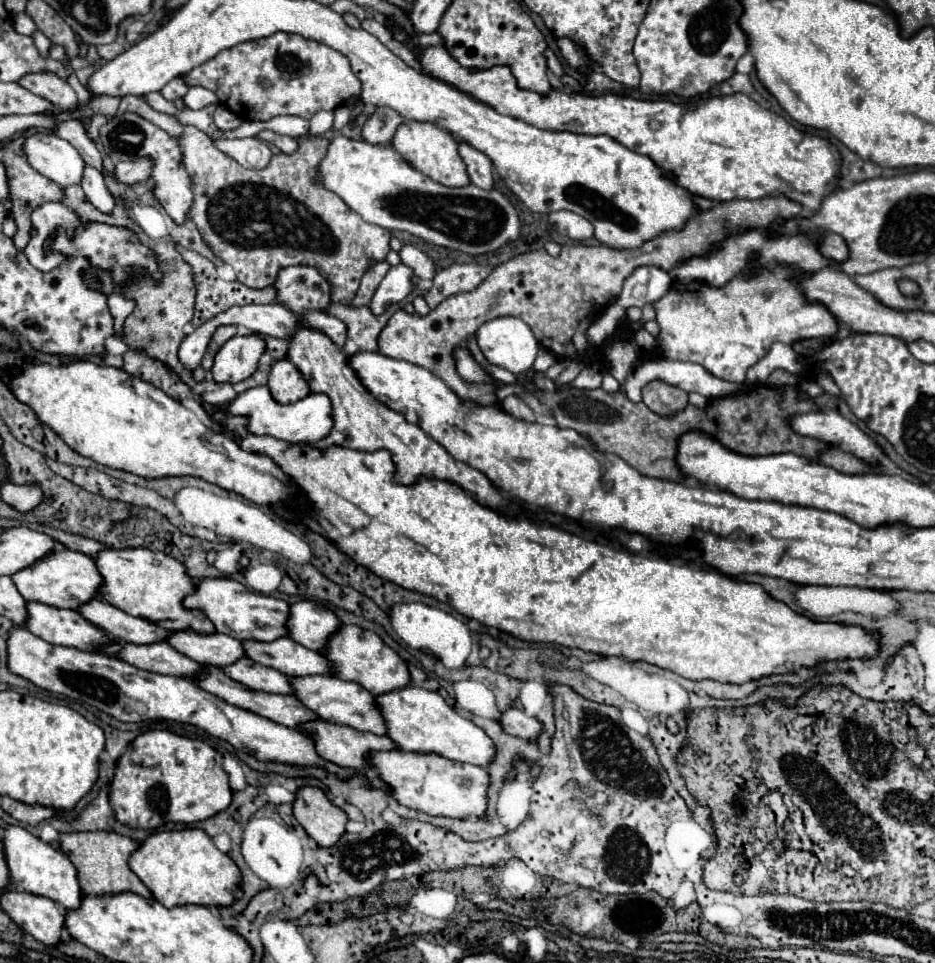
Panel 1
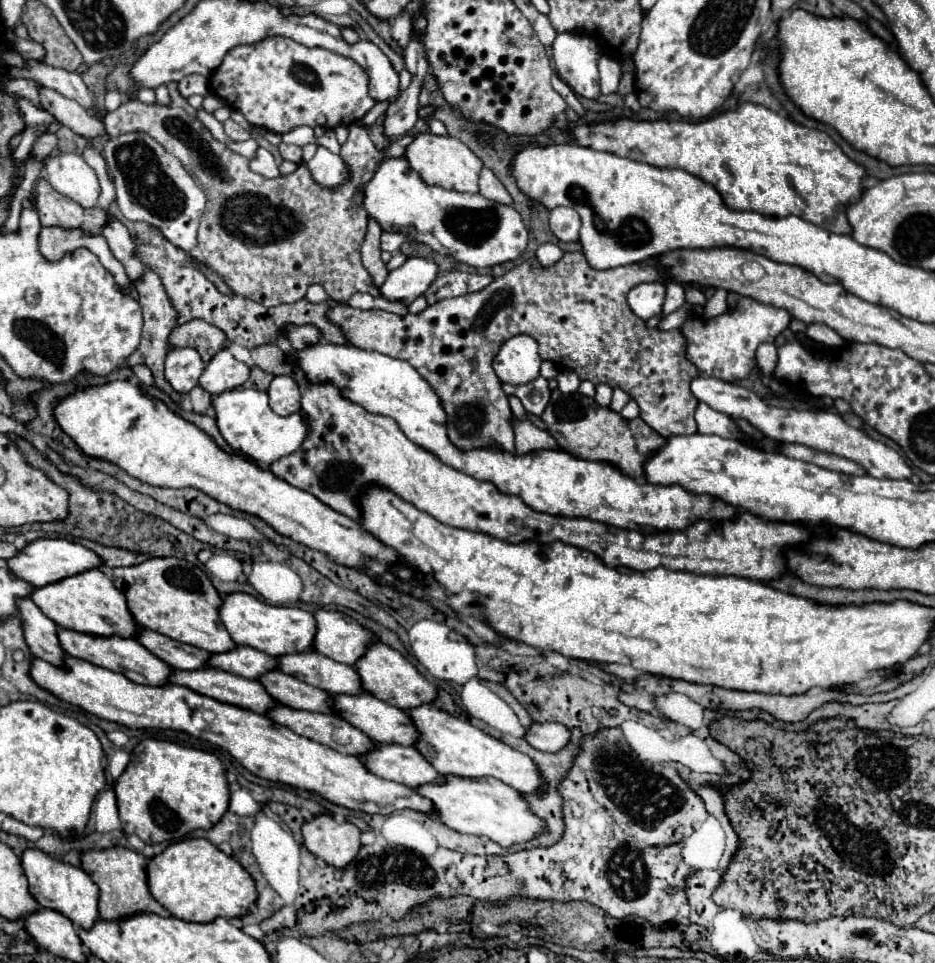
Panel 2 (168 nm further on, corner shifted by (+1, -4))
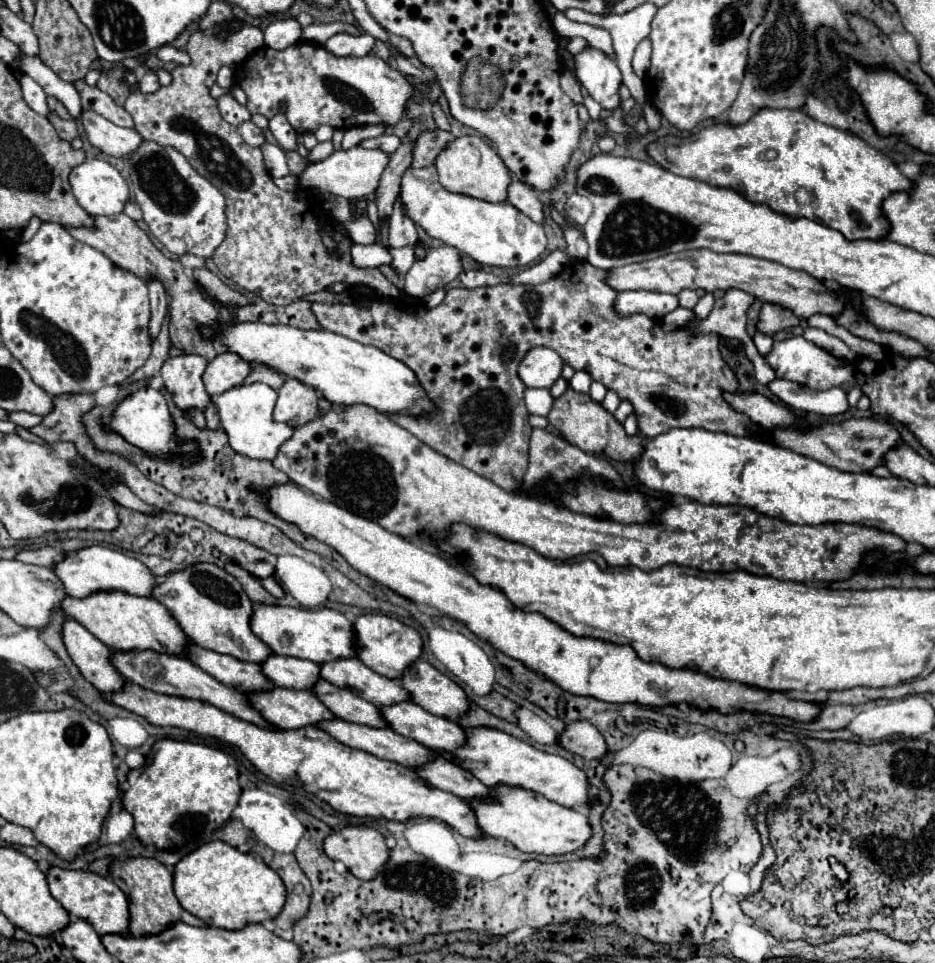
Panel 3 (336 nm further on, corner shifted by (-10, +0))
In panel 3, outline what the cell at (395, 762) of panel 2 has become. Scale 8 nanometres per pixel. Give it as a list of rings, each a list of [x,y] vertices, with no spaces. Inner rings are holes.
[[[436,760],[436,764],[428,764],[428,768],[414,768],[414,772],[426,780],[430,786],[452,792],[460,798],[486,798],[488,786],[476,780],[468,770],[458,764],[448,764],[448,760]]]

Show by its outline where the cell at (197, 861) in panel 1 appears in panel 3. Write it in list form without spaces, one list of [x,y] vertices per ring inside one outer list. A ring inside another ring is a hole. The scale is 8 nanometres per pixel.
[[[222,840],[198,846],[174,866],[174,892],[184,910],[198,916],[208,926],[226,930],[272,920],[286,900],[286,888],[272,868],[258,856],[244,854]]]

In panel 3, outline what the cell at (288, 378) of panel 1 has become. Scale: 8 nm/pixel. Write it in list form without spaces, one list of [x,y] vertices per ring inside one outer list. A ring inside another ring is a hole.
[[[286,378],[282,388],[278,390],[274,420],[288,422],[294,428],[298,428],[314,420],[316,414],[318,414],[318,392],[296,378]]]

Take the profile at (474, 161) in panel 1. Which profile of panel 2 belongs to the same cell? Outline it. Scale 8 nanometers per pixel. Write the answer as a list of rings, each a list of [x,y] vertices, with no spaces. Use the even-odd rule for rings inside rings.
[[[483,168],[481,172],[481,178],[479,178],[479,194],[485,196],[487,200],[493,200],[493,202],[499,202],[499,204],[507,204],[507,206],[513,206],[513,198],[509,196],[509,192],[505,190],[505,186],[497,180],[497,176],[489,170],[489,168]]]

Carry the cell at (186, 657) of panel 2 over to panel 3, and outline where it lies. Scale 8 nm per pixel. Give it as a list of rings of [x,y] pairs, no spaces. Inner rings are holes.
[[[188,644],[184,652],[188,654],[188,660],[192,664],[214,676],[224,686],[234,686],[242,692],[258,692],[272,688],[272,682],[262,674],[260,666],[254,662],[242,662],[234,656],[200,648],[198,644]]]

